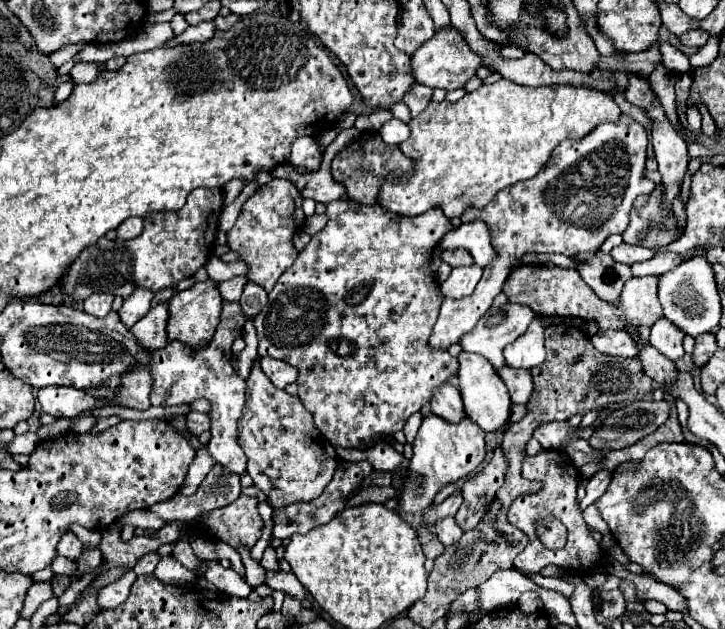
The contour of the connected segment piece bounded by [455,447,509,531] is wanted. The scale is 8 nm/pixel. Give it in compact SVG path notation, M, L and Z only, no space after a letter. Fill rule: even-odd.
M497 447L491 455L491 461L463 483L463 505L455 515L455 521L463 531L475 529L479 525L485 513L485 505L495 497L497 489L505 481L505 469L509 469L509 461L505 461L503 447Z

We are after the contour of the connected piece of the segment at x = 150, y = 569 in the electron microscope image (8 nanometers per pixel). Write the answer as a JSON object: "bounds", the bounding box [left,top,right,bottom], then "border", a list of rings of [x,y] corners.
{"bounds":[133,551,161,575],"border":[[[153,551],[153,553],[147,553],[145,557],[141,557],[141,559],[137,562],[133,571],[139,575],[151,575],[153,574],[155,568],[157,567],[157,563],[151,563],[151,561],[155,561],[151,555],[157,555],[157,563],[159,563],[159,559],[161,559],[161,555],[157,553],[157,551]]]}

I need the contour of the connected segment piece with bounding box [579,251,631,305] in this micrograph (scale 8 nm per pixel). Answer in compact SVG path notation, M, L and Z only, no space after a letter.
M597 251L595 257L581 263L579 275L603 301L615 305L619 301L623 283L631 277L631 271L627 265L617 263L611 255Z

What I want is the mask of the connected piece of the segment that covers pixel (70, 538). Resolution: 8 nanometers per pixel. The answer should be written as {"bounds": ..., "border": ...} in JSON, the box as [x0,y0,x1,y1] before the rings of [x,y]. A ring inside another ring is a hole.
{"bounds":[57,531,83,561],"border":[[[69,531],[69,533],[65,533],[61,537],[61,541],[57,545],[57,553],[71,559],[71,561],[77,561],[81,557],[81,553],[83,553],[83,543]]]}

